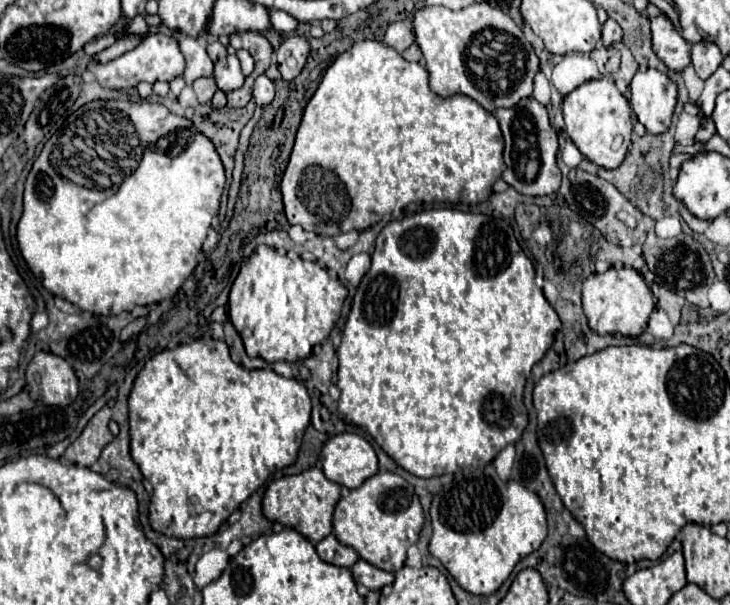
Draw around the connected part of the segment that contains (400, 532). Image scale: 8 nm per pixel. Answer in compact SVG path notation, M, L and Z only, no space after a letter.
M379 472L367 478L349 496L339 500L333 514L333 530L339 542L351 546L363 560L387 572L403 568L407 548L417 542L423 522L423 508L413 486L393 472Z

